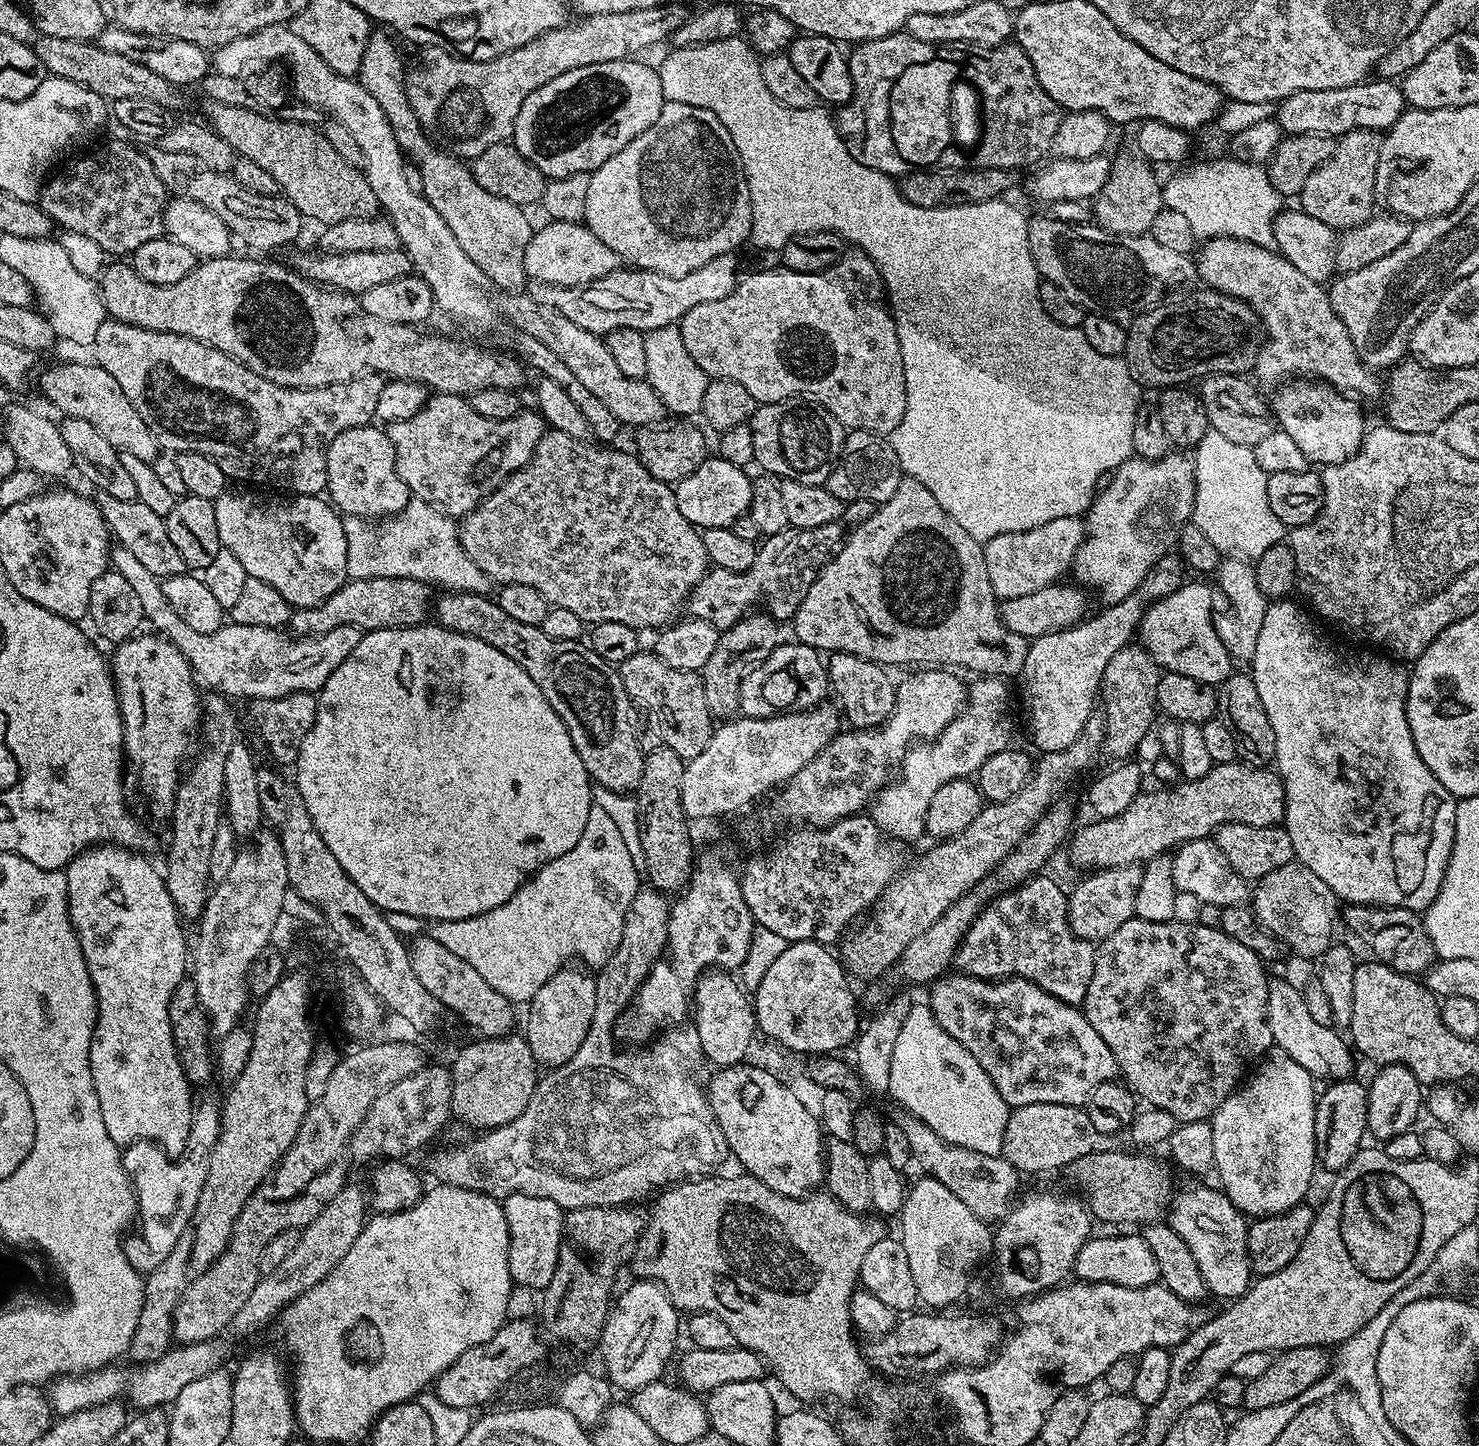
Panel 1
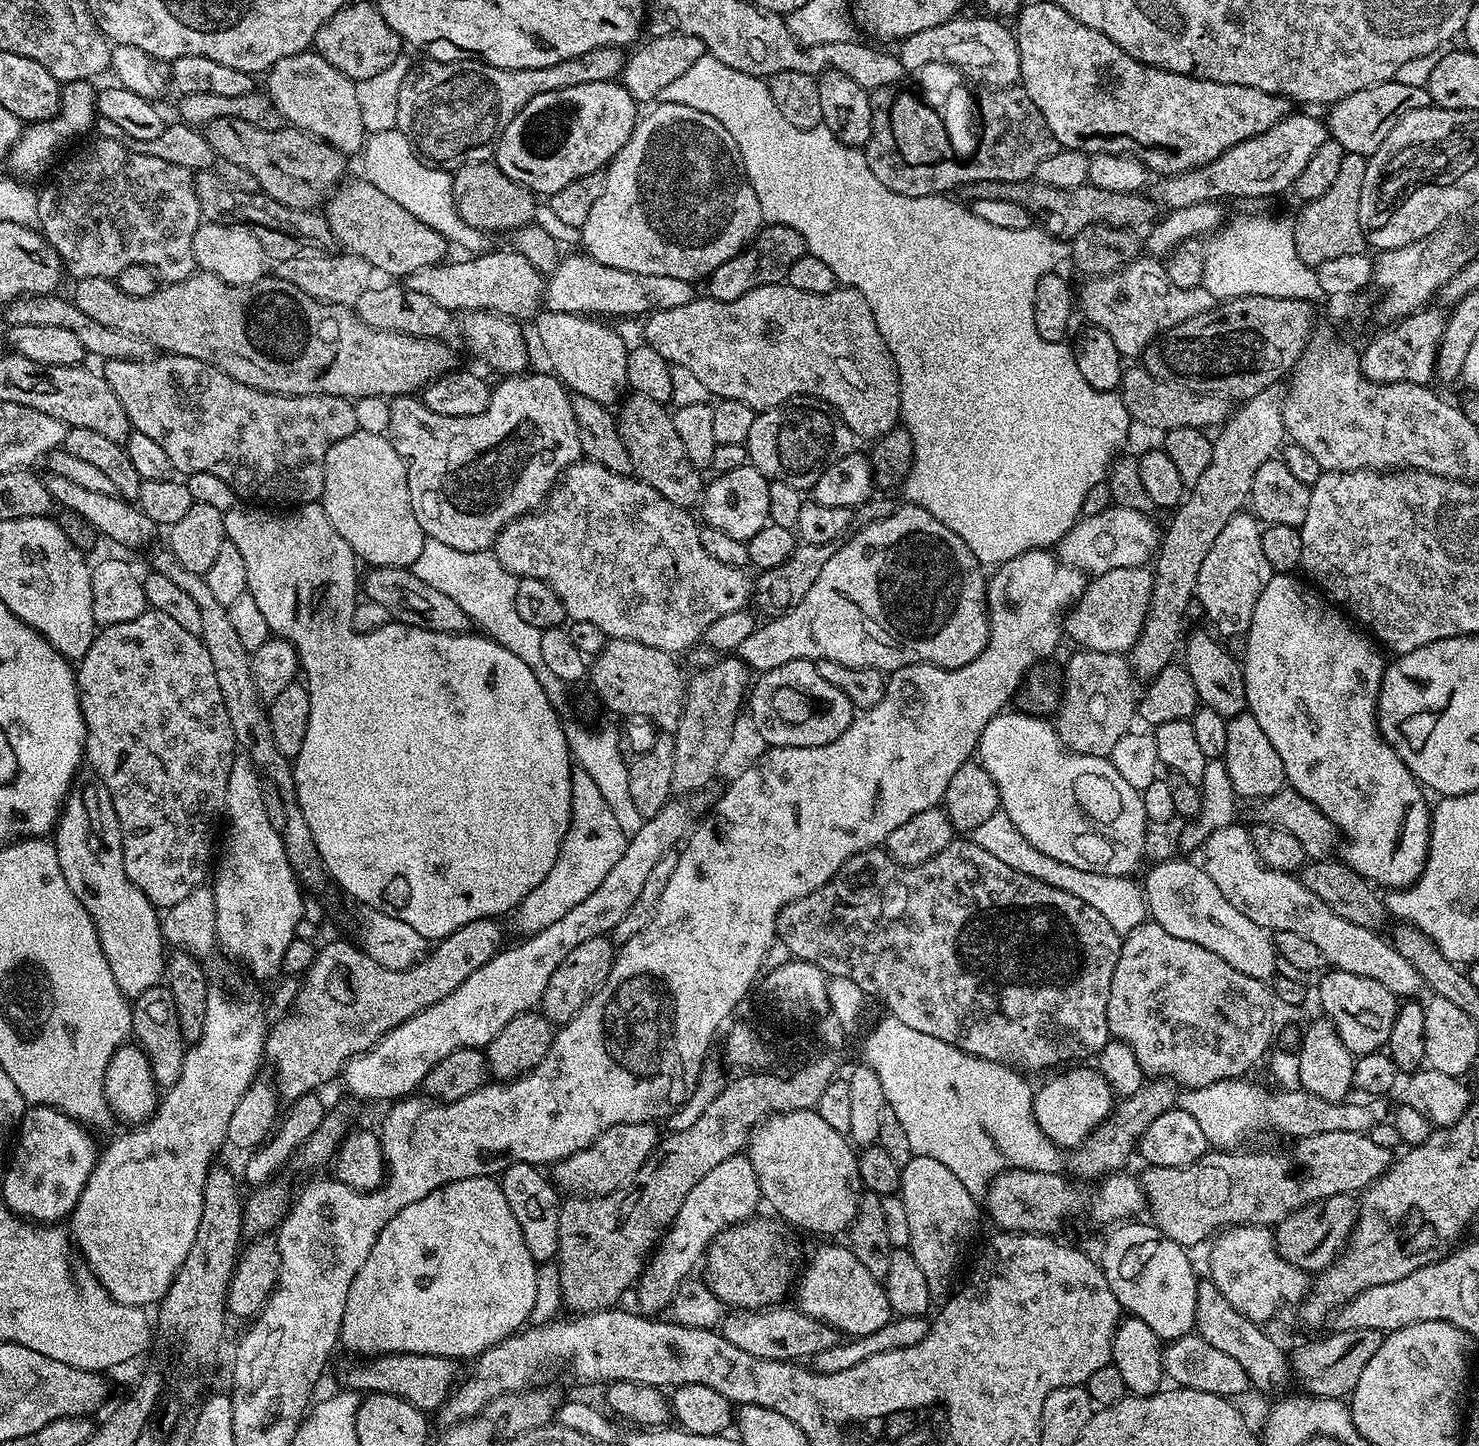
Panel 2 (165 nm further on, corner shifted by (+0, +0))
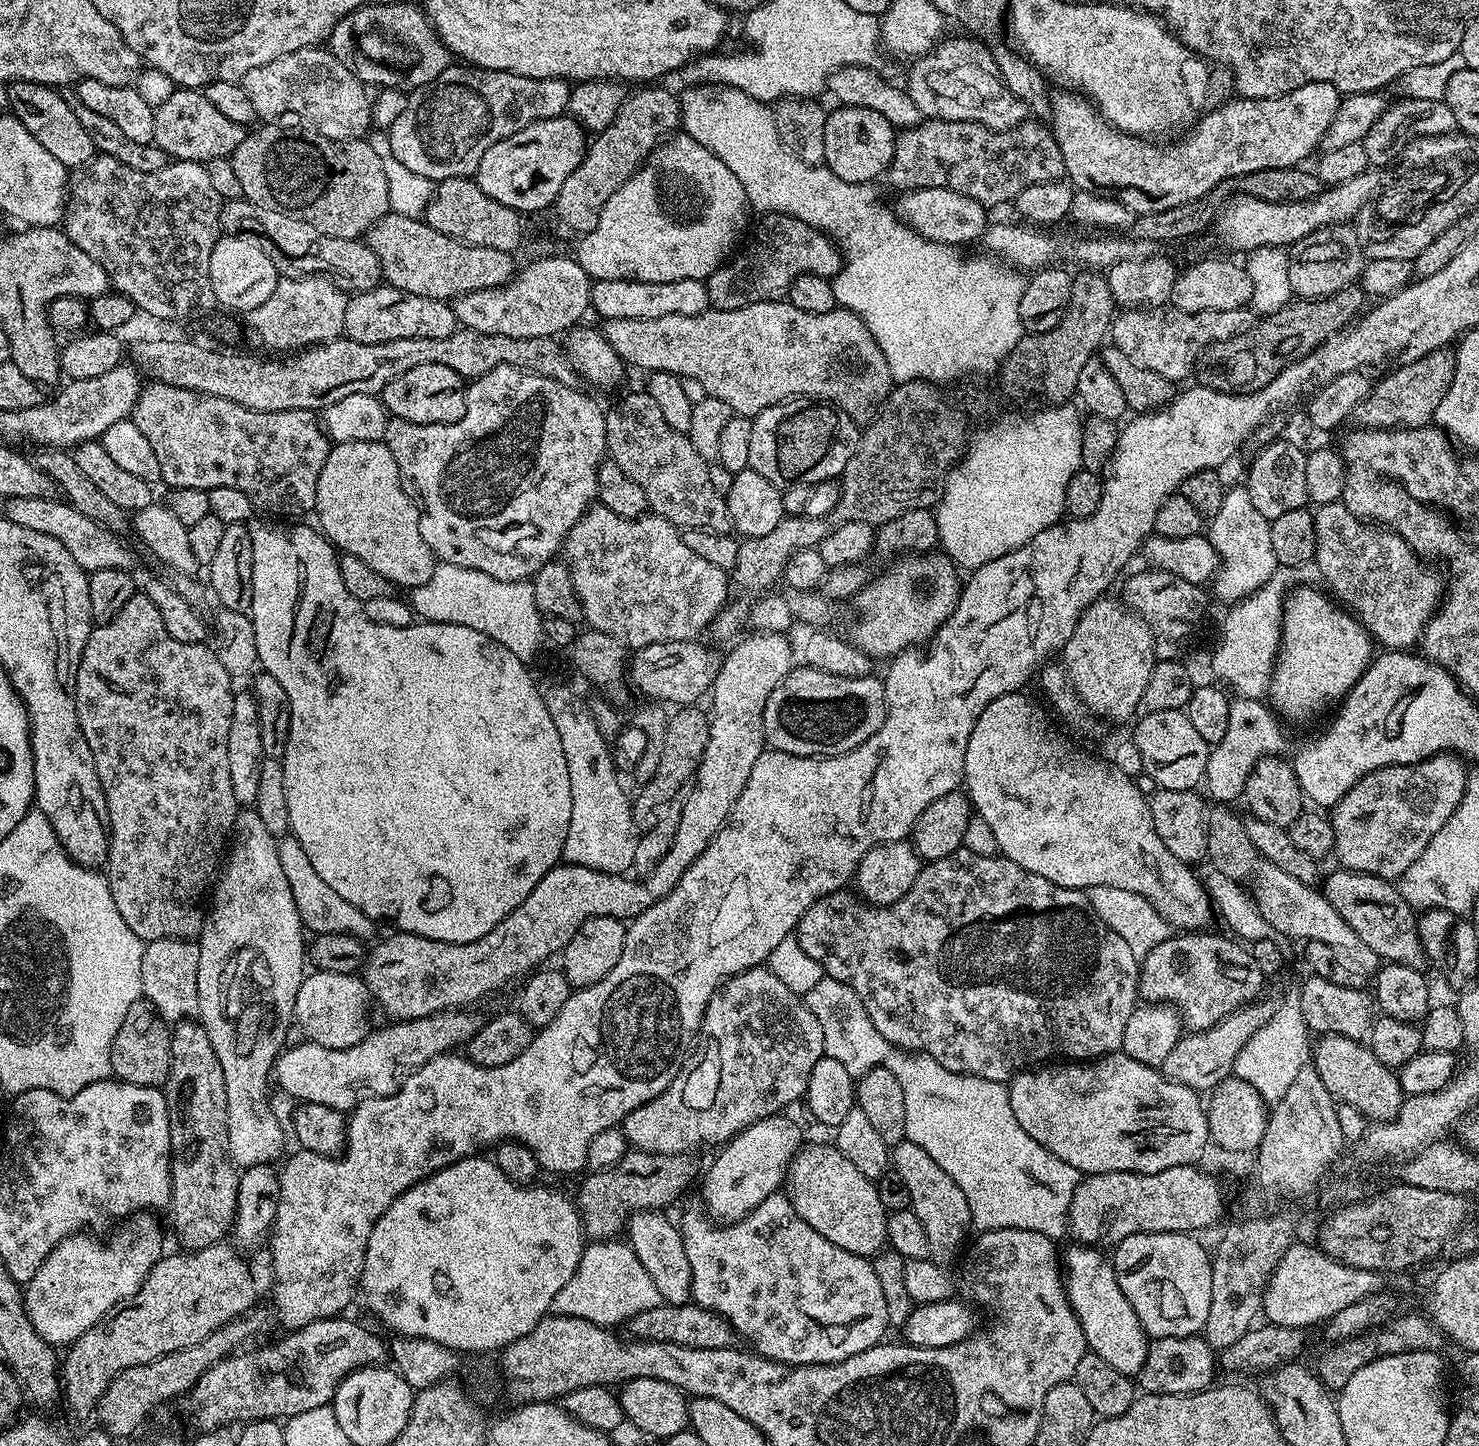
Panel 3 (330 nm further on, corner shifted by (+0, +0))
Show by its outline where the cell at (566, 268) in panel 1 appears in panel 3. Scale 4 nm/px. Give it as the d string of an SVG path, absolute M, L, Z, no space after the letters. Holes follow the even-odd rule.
M682 278L678 282L638 282L637 280L597 280L592 285L593 313L600 315L601 321L618 318L666 318L666 314L686 314L697 316L709 311L710 294L705 281Z

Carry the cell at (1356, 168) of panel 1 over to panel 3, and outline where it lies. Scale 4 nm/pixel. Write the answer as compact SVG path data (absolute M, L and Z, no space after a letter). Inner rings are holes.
M1351 223L1326 226L1291 245L1288 265L1292 295L1301 300L1323 300L1325 296L1333 296L1335 292L1353 287L1359 281L1365 263L1360 239Z

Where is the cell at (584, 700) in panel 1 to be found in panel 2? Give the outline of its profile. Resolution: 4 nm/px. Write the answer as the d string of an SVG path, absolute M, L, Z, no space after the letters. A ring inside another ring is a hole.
M369 567L364 576L363 599L379 602L386 610L390 610L393 621L409 624L415 628L425 628L435 632L464 634L473 627L472 619L456 602L446 598L442 590L434 590L434 586L426 586L422 578L413 574L411 568L374 568Z

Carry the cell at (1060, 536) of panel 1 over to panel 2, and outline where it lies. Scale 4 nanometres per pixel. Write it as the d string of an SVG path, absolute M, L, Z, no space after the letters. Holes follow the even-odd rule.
M1119 506L1106 508L1100 514L1084 516L1077 519L1075 526L1055 545L1055 555L1062 563L1073 564L1088 574L1145 567L1149 563L1147 560L1151 561L1157 555L1162 539L1161 529L1156 529L1150 517L1148 512Z

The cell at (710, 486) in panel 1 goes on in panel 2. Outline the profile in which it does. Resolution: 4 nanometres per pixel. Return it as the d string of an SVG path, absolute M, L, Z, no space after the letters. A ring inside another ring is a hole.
M751 463L743 464L738 470L721 472L713 475L703 485L703 495L699 499L698 512L703 523L710 528L723 530L730 534L730 538L747 541L762 530L764 524L769 523L768 511L770 510L770 483L767 476L761 474Z

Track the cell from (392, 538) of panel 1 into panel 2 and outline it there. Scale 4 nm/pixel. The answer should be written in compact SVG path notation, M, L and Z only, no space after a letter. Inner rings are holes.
M425 539L422 554L412 563L411 570L426 586L434 586L434 590L442 590L446 598L462 606L472 619L473 625L481 624L483 631L491 639L497 640L510 654L518 654L534 674L540 672L542 662L542 631L530 626L530 622L522 622L516 605L518 586L517 577L506 571L491 551L467 552L454 550L454 546L445 546L437 540Z

